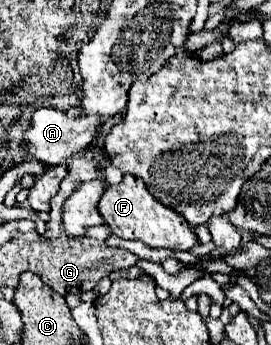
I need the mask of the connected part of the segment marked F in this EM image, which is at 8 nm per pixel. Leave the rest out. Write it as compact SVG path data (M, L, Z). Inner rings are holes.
M125 175L119 185L109 185L105 195L99 201L99 213L103 215L105 223L111 227L111 233L123 239L137 239L143 241L147 247L171 249L171 251L189 251L199 245L199 239L193 227L181 217L181 213L161 205L151 193L145 189L143 179L133 175Z

